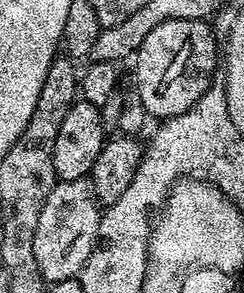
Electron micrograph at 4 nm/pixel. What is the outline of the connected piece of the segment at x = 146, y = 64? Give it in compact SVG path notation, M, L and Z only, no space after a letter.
M170 19L158 23L158 27L142 39L134 54L134 93L149 118L167 119L190 111L214 84L215 77L212 76L218 73L218 45L216 49L216 37L208 24L207 20Z

